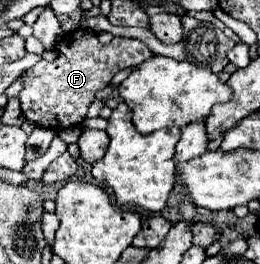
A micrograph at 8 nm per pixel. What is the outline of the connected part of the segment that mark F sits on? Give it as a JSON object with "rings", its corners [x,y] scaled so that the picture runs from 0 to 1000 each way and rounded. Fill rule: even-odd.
{"rings":[[[296,110],[242,133],[219,155],[212,193],[212,231],[150,231],[96,269],[96,330],[73,352],[88,436],[119,466],[204,496],[312,473],[342,398],[365,383],[365,360],[427,314],[450,269],[481,254],[519,254],[588,208],[542,155],[519,148],[442,140],[419,170],[388,170],[350,110]]]}

